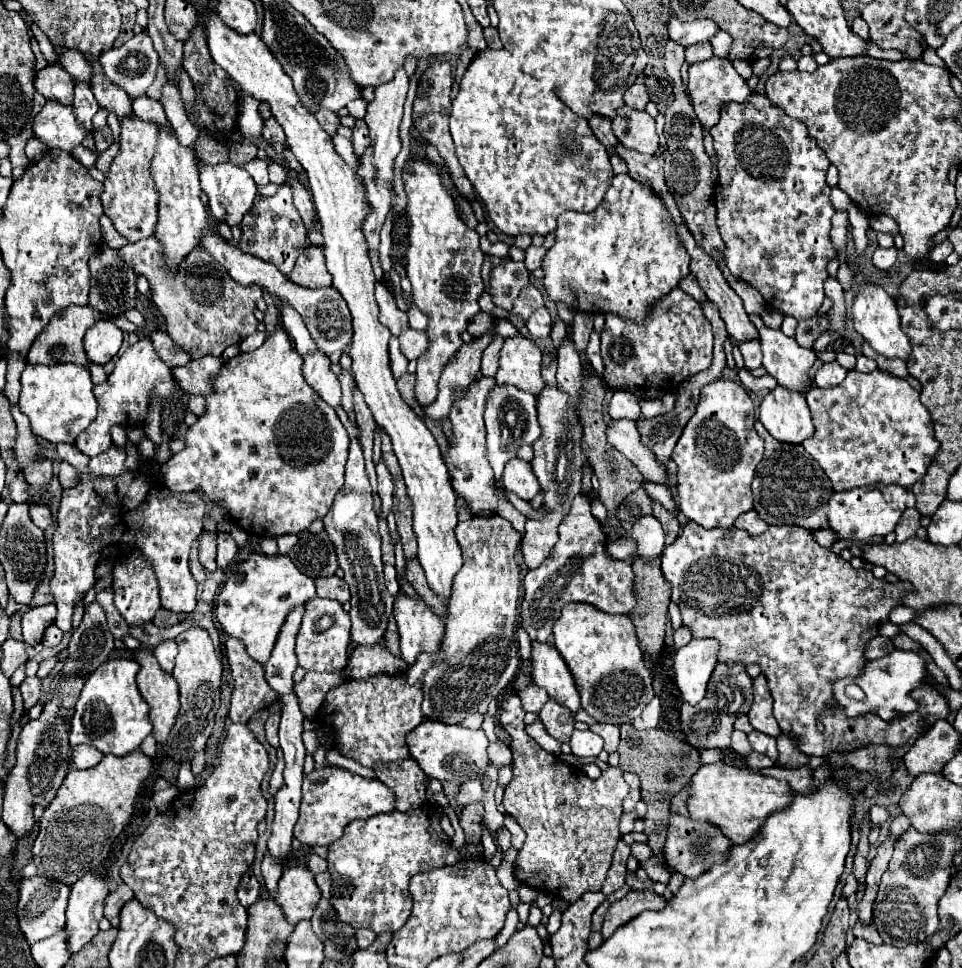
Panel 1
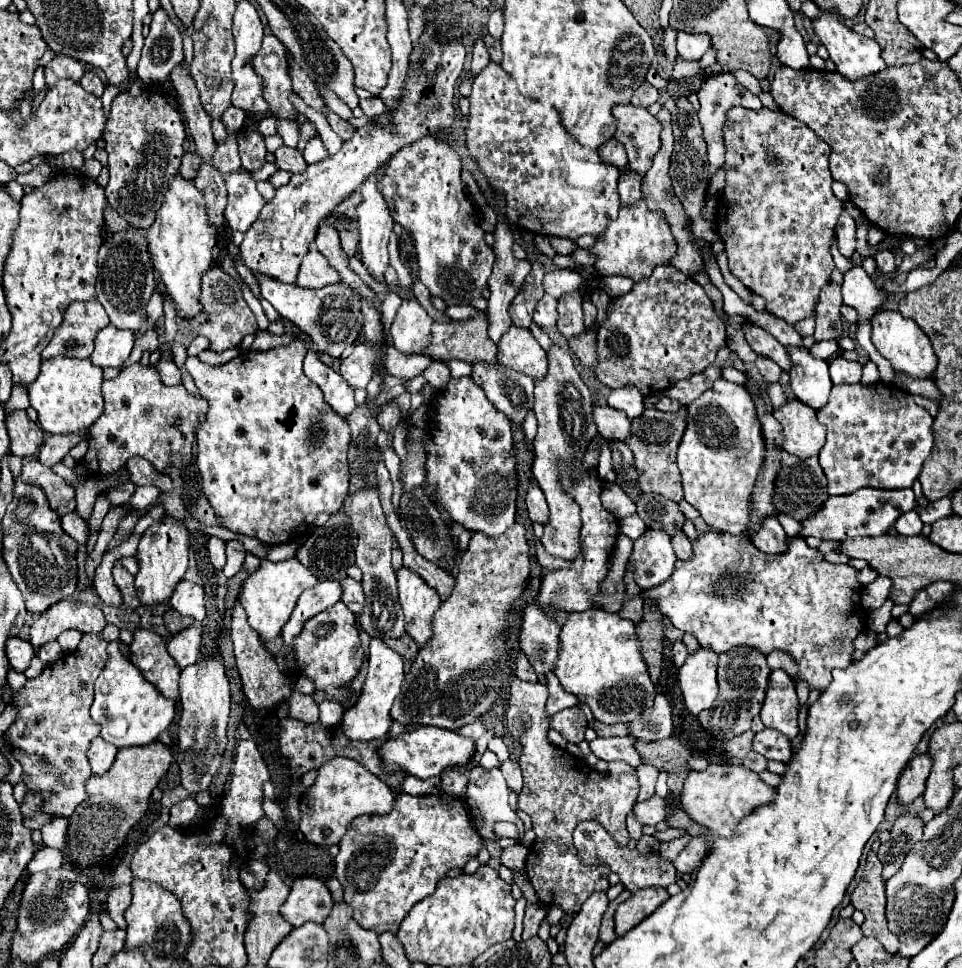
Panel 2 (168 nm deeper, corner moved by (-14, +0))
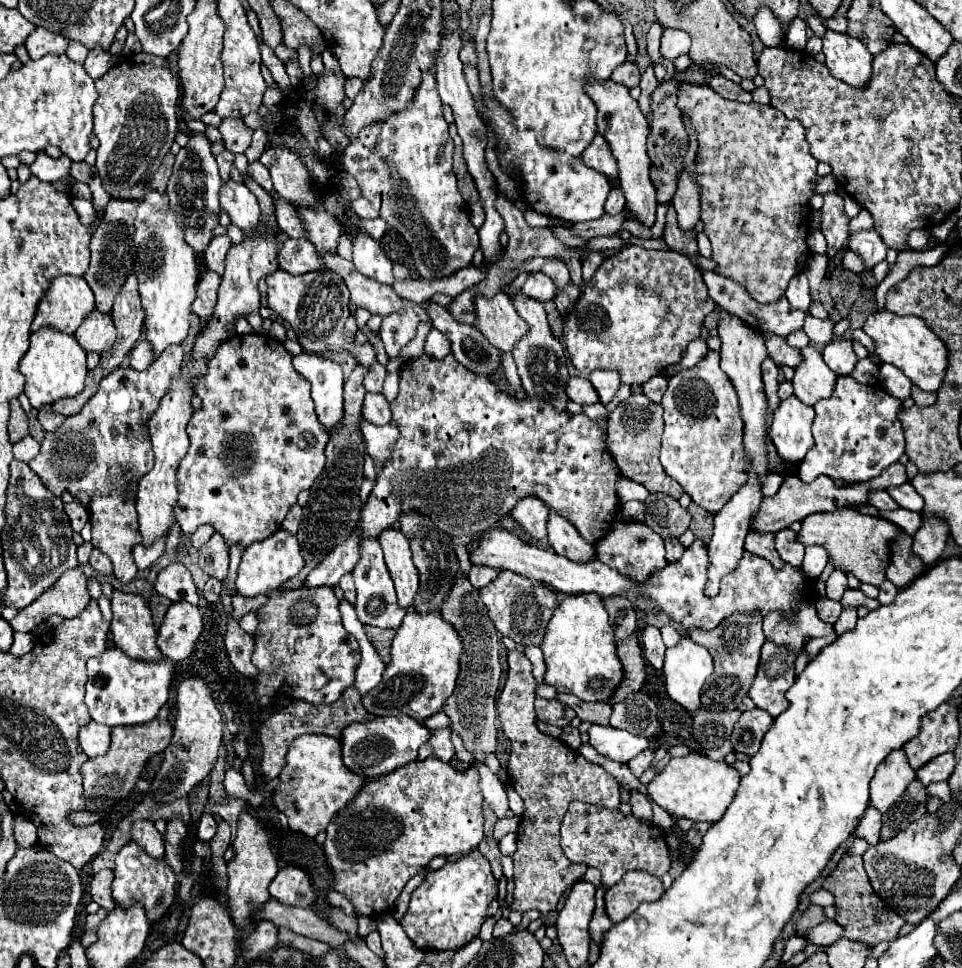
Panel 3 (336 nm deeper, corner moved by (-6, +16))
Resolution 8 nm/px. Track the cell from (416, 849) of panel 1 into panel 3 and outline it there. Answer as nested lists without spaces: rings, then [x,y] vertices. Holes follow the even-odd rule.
[[[431,756],[425,762],[411,762],[379,780],[367,782],[365,788],[337,812],[327,826],[323,848],[333,868],[335,890],[355,906],[357,916],[371,918],[391,912],[405,884],[435,856],[455,856],[477,848],[483,840],[483,796],[477,782],[479,774],[475,774],[475,768],[459,772],[451,764]]]

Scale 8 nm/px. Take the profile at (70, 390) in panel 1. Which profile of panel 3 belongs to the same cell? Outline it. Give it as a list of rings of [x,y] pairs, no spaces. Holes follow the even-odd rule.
[[[43,328],[31,334],[31,346],[21,358],[19,370],[27,378],[25,394],[35,410],[55,404],[55,400],[77,396],[85,388],[87,378],[87,352],[79,346],[75,336],[57,332],[55,328]]]

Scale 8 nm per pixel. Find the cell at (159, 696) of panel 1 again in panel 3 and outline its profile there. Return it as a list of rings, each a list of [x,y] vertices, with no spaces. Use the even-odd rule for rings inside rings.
[[[113,592],[113,642],[131,658],[155,662],[163,660],[157,646],[157,630],[153,626],[151,610],[141,596]]]

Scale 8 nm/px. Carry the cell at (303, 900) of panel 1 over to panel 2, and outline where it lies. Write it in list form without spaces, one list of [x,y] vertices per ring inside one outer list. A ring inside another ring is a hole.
[[[297,878],[291,886],[291,894],[283,902],[281,914],[291,926],[303,926],[305,922],[323,924],[333,908],[327,886],[317,878]]]

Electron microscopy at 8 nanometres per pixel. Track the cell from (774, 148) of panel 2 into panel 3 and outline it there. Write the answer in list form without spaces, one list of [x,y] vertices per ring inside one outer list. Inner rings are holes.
[[[679,84],[679,108],[693,120],[699,140],[697,180],[701,184],[701,220],[705,234],[713,246],[713,260],[719,264],[719,274],[735,280],[757,302],[779,300],[793,276],[801,274],[807,258],[809,236],[809,200],[817,194],[817,160],[809,152],[809,144],[799,120],[787,120],[783,112],[771,104],[735,102],[721,98],[709,86]]]

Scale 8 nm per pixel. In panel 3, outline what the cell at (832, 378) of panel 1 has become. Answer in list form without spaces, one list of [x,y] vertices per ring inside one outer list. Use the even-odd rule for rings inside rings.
[[[833,340],[833,342],[829,342],[823,350],[823,360],[837,376],[851,374],[855,364],[857,364],[857,356],[851,348],[851,340]]]

